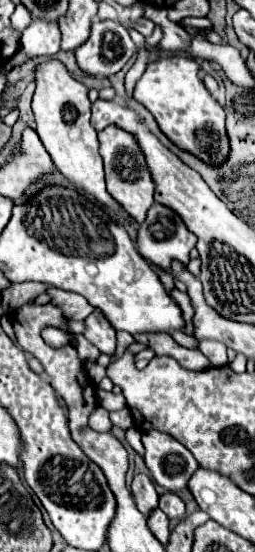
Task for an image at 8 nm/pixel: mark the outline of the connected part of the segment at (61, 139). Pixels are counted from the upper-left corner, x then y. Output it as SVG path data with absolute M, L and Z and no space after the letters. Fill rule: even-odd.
M60 61L42 63L36 71L36 93L32 101L32 111L36 119L36 133L50 153L56 169L80 191L96 197L102 205L112 207L114 211L122 211L122 207L106 193L104 173L102 173L102 157L98 153L96 129L90 123L90 99L88 87L72 79L66 67Z

